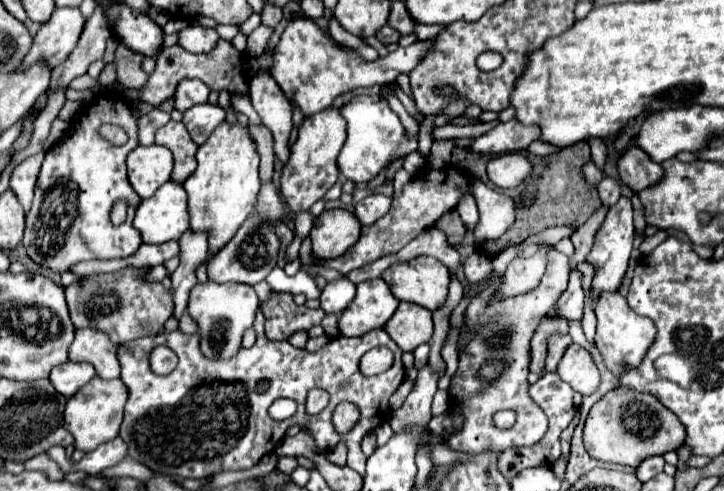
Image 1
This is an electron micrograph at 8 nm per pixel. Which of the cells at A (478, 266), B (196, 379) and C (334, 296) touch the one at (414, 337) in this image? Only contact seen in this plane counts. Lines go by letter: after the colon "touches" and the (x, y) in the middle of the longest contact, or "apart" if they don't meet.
A: apart
B: touches (393, 340)
C: apart

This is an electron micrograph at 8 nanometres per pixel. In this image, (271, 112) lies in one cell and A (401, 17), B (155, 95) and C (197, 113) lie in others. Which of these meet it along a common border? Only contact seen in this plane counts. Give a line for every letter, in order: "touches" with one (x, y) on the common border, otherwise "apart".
A: apart
B: touches (248, 85)
C: apart

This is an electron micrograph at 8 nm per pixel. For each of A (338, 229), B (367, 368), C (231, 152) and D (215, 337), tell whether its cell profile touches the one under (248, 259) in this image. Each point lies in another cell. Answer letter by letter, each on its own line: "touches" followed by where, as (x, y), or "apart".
A: apart
B: apart
C: touches (232, 237)
D: touches (231, 281)

